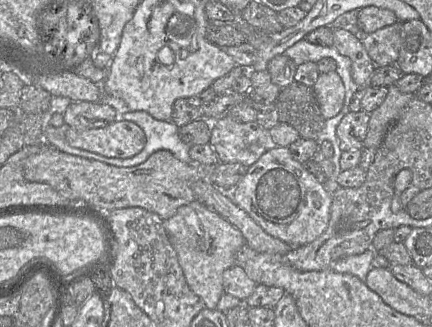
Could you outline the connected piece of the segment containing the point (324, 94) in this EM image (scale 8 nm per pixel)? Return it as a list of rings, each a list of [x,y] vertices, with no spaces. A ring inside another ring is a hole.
[[[336,71],[320,73],[313,90],[325,119],[331,119],[342,110],[345,100],[345,87]]]

